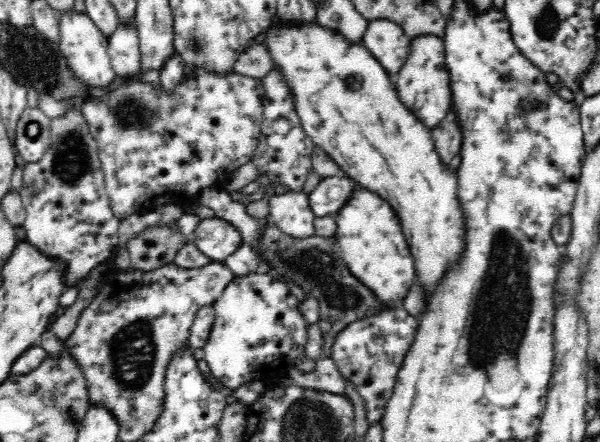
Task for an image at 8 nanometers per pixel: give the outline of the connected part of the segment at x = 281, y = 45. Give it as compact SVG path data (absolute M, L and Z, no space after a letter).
M273 24L268 31L270 34L265 44L269 47L272 60L274 61L273 64L276 68L280 68L283 78L287 80L288 87L292 89L292 95L295 96L295 110L299 115L301 125L303 125L303 130L307 133L307 137L311 137L315 145L323 148L333 162L339 166L339 169L347 174L347 177L352 178L361 188L373 192L383 200L386 200L387 204L390 204L390 207L394 209L395 214L398 216L405 240L407 240L407 246L414 260L415 281L416 284L418 284L418 288L422 290L423 310L420 311L419 316L416 316L419 320L420 316L427 312L432 300L431 296L435 294L435 290L437 290L437 286L441 284L441 280L445 280L447 272L449 272L453 266L457 266L459 260L463 258L465 236L467 236L467 223L465 223L463 207L461 207L459 195L457 195L457 182L459 182L459 179L457 179L458 175L456 171L451 170L450 164L443 163L441 156L435 148L430 129L399 101L397 91L395 91L394 77L387 74L383 66L379 64L379 61L375 60L375 58L371 56L371 53L367 52L367 48L362 45L349 45L339 33L331 33L331 30L319 27L319 24L292 25L291 27L277 27L277 25Z

